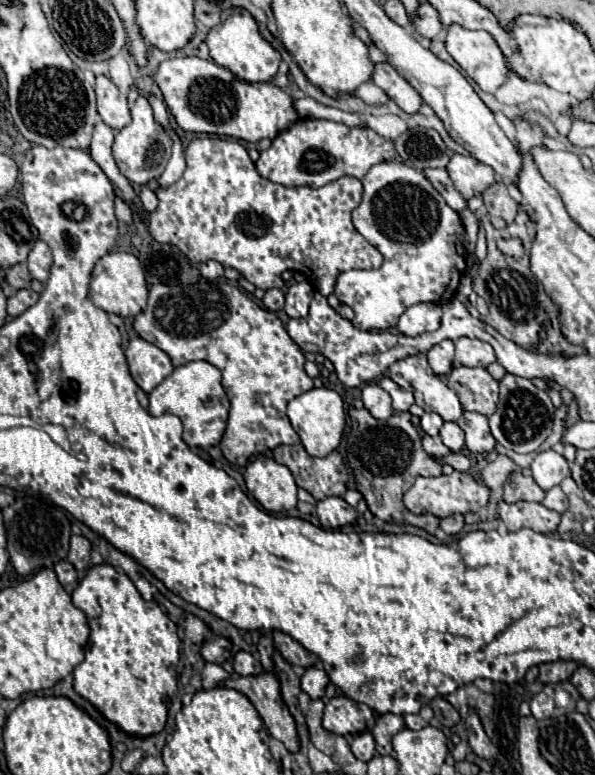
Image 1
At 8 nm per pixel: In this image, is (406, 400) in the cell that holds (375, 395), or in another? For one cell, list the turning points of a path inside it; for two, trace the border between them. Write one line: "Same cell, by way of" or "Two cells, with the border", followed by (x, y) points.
Two cells, with the border (378, 382), (379, 386), (381, 386), (383, 390), (386, 390), (389, 393), (389, 396), (391, 396), (392, 407), (394, 408), (394, 411)

